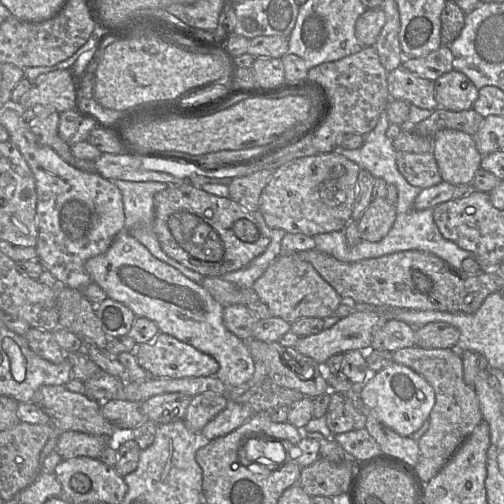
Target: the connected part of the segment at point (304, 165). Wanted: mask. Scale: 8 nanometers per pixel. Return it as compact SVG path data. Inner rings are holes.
M337 151L293 160L273 172L259 198L266 224L286 233L314 237L343 231L351 219L360 167Z

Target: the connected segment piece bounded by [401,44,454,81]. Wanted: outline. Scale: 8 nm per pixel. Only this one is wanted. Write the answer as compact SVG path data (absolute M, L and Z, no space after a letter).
M448 45L419 58L404 58L402 66L417 76L435 81L441 75L454 69L453 54Z

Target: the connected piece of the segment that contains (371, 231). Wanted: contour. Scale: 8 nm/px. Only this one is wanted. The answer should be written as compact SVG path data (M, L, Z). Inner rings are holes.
M386 198L374 199L358 221L358 231L362 241L378 242L387 235L396 219L396 206L391 205Z

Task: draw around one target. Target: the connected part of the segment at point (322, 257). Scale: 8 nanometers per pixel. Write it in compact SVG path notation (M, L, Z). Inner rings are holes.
M317 249L297 254L310 263L342 299L377 308L473 314L488 295L499 289L495 269L468 274L424 251L408 250L357 262L341 262Z

